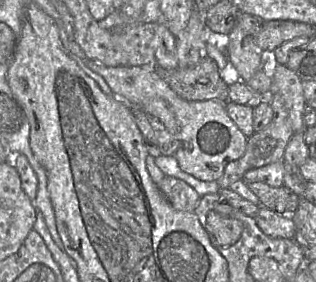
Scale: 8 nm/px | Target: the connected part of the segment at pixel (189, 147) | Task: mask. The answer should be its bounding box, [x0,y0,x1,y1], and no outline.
[84,60,247,182]

